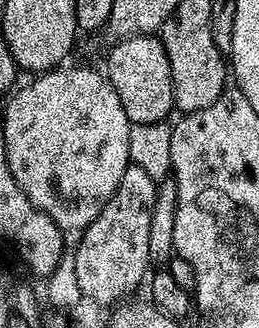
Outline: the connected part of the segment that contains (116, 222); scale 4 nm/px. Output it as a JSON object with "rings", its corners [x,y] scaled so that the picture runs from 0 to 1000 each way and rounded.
{"rings":[[[498,503],[459,546],[459,573],[398,622],[382,659],[328,701],[309,704],[297,750],[282,762],[293,814],[293,851],[305,854],[317,909],[347,909],[417,936],[494,912],[498,896],[529,869],[564,857],[579,832],[575,771],[568,768],[568,729],[583,720],[583,646],[598,634],[606,573],[614,558],[583,549],[552,512]]]}

